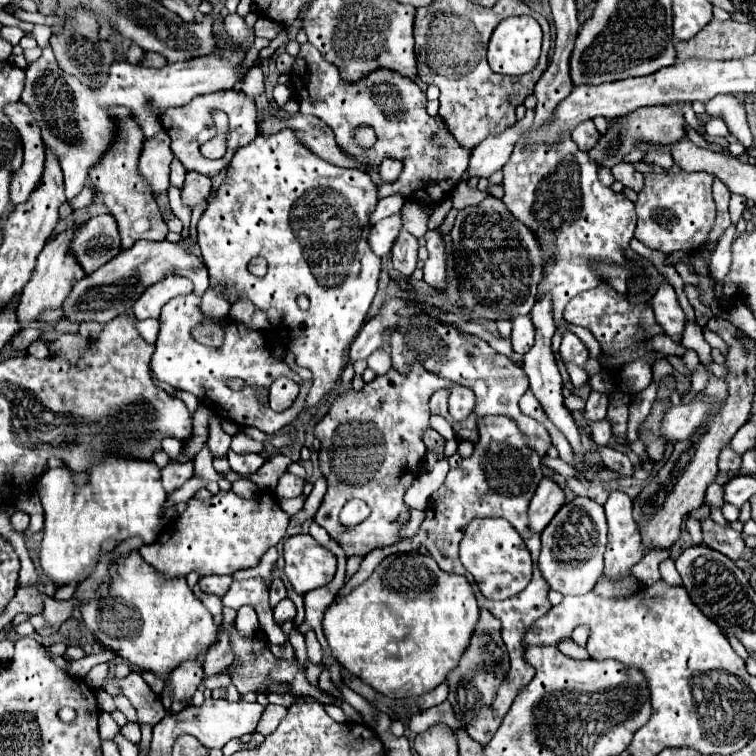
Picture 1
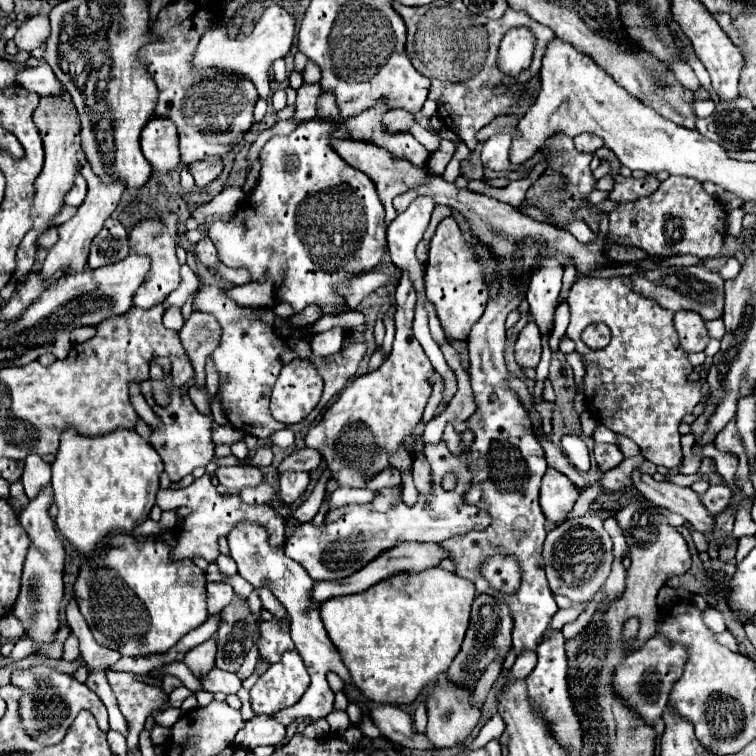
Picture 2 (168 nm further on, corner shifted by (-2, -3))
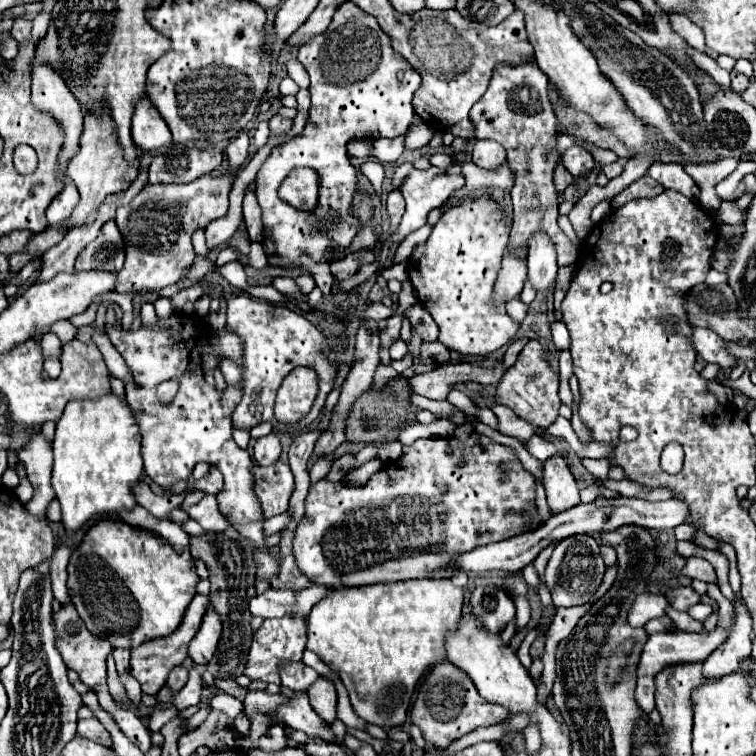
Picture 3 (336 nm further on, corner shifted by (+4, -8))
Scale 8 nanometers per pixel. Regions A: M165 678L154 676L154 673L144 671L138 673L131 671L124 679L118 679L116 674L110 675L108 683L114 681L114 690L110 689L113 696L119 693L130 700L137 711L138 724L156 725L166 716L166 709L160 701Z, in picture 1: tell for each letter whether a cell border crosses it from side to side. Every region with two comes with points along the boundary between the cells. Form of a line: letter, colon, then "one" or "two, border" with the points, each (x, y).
A: two, border (141, 673), (143, 680), (149, 688), (159, 696)

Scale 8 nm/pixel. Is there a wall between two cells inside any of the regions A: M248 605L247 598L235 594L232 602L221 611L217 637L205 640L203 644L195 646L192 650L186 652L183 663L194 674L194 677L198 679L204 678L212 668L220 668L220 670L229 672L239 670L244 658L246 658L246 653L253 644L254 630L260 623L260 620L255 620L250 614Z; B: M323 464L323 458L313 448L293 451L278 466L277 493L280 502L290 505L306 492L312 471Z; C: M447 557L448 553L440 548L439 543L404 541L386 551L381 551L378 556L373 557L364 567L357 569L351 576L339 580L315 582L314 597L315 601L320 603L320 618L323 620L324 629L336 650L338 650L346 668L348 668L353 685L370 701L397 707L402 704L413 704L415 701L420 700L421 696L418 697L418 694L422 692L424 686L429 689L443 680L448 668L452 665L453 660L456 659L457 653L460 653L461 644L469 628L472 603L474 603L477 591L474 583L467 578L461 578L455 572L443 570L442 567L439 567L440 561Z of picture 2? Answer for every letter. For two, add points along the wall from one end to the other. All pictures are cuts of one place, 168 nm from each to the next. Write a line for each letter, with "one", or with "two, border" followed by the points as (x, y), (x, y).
A: two, border (215, 638), (215, 653), (215, 667)
B: two, border (309, 473), (307, 471), (288, 470), (278, 476)
C: two, border (438, 566), (425, 567), (416, 572), (398, 571), (357, 593), (330, 597), (320, 603)

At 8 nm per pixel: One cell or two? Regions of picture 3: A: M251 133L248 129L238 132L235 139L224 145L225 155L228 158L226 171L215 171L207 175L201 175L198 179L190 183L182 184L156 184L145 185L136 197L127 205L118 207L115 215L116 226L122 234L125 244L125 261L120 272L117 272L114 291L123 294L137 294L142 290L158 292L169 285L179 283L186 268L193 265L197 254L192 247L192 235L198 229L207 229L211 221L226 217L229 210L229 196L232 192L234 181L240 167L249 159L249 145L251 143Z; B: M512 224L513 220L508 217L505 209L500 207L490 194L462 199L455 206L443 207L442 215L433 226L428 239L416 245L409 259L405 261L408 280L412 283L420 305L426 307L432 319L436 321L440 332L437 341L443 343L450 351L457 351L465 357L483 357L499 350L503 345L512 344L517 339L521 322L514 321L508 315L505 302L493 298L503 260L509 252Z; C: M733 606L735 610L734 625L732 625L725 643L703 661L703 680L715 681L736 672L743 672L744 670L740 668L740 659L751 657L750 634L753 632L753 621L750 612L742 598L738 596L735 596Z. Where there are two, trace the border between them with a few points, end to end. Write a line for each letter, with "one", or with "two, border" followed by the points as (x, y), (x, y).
A: one
B: one
C: one

